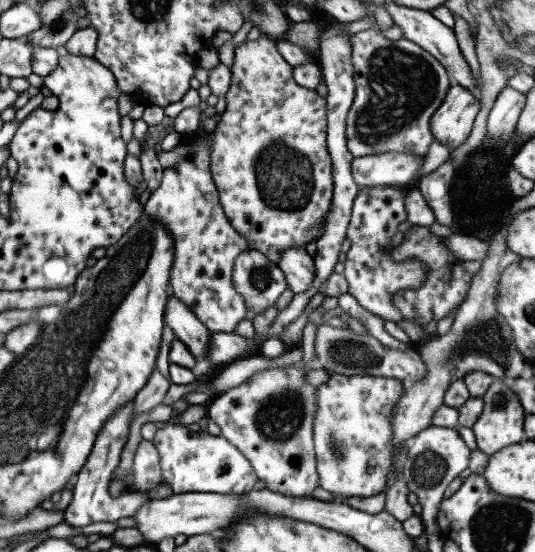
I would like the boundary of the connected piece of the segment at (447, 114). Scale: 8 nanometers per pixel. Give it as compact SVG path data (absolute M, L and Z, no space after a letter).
M456 82L448 85L448 91L440 106L429 120L432 138L453 151L468 138L474 118L480 108L478 96Z

